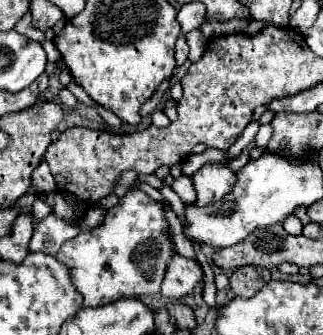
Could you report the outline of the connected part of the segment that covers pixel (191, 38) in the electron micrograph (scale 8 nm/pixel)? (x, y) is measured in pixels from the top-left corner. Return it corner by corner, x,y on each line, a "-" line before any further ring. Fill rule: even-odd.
190,30
184,36
186,36
186,42
190,46
190,56
188,58
190,58
190,62
196,62
206,50
206,38
204,38
202,30

